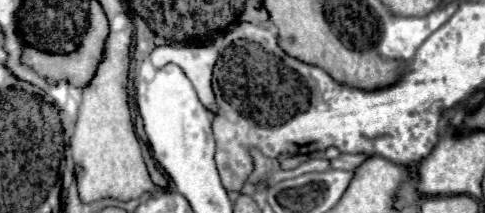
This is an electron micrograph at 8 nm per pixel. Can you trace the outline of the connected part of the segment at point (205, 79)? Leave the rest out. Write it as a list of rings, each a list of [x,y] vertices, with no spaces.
[[[203,42],[202,46],[159,46],[151,52],[151,64],[155,68],[163,68],[167,62],[177,64],[185,76],[191,80],[201,104],[207,108],[209,114],[217,114],[219,106],[215,100],[215,92],[211,86],[213,66],[219,58],[219,48],[211,42]]]

